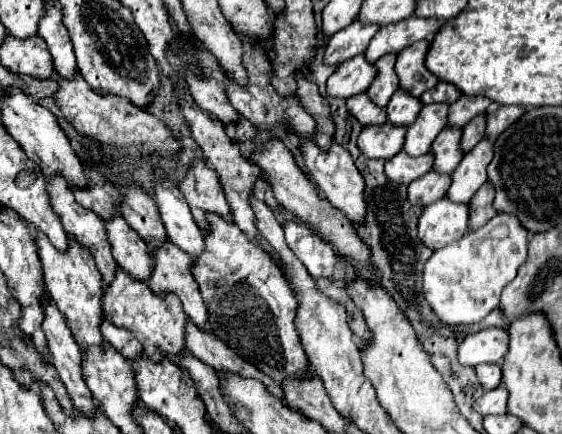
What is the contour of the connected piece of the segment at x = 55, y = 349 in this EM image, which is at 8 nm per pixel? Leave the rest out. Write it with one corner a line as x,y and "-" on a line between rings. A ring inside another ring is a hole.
49,294
41,296
41,306
43,306
43,314
45,314
41,328
43,328
45,338
47,338
47,350
51,354
51,362
57,368
57,372
61,376
61,382
65,384
65,388
67,388
73,404
75,404
75,408
81,410
83,414
91,416
95,412
95,408
97,408
97,402
91,398
89,388
83,384
83,376
81,376
81,370
79,370
81,350
79,350
79,346
77,346
77,342
75,342
75,338
73,338
73,334
71,334
71,330
67,326
67,320
65,320
63,312
53,304
53,300
49,298

